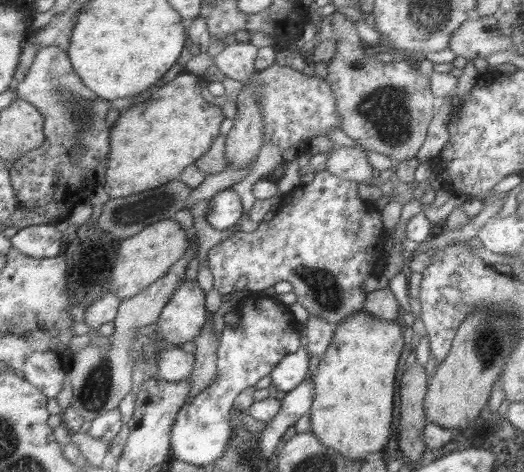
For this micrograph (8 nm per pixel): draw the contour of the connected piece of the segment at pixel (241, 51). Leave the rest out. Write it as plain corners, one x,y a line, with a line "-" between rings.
238,42
236,45
229,45
216,56
214,63
217,65
219,73
224,73
226,77
246,84
258,70
256,66
258,54
259,48
250,42

